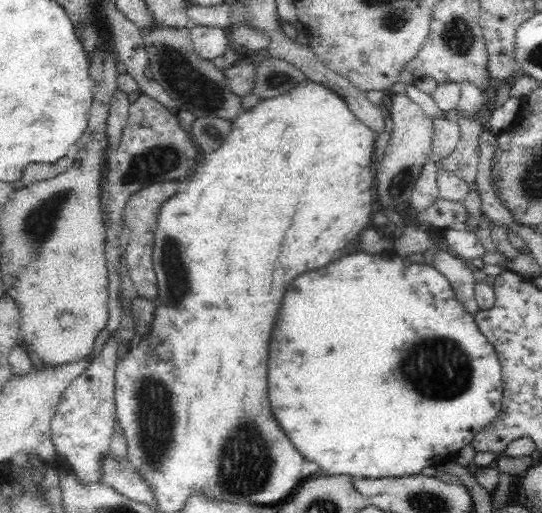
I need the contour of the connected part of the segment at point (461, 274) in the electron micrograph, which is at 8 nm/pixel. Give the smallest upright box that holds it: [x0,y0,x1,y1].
[432,247,480,314]

